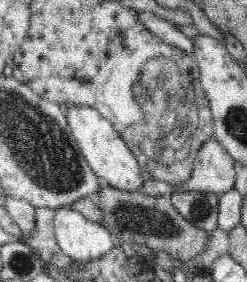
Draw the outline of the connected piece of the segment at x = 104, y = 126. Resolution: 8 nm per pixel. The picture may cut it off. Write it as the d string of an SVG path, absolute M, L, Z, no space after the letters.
M69 105L64 107L64 110L73 139L75 139L85 161L98 177L116 190L141 191L145 181L141 178L141 168L136 157L133 157L132 150L128 148L126 140L120 136L113 124L91 106Z

